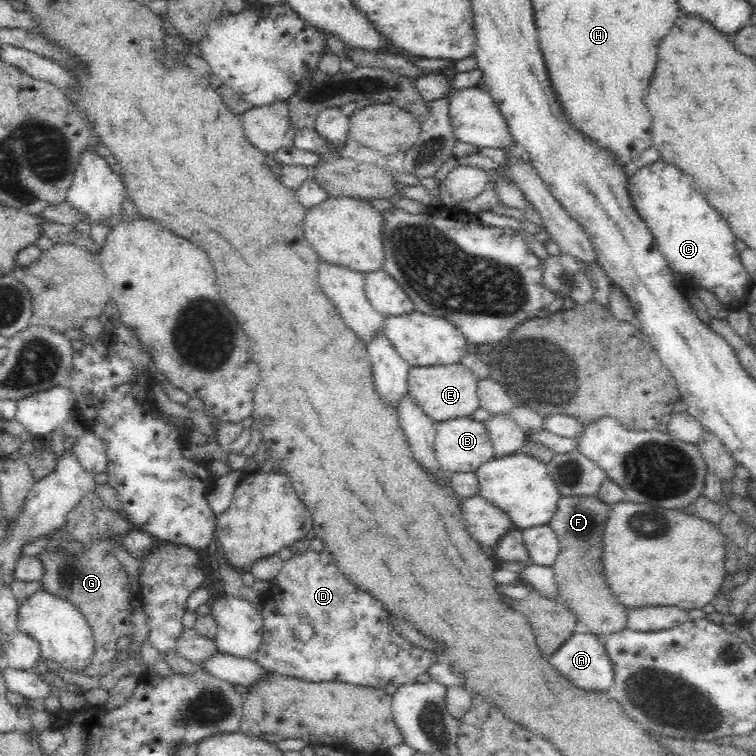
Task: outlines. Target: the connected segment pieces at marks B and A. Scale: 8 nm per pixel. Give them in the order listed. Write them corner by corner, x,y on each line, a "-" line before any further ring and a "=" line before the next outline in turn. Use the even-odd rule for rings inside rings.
471,417
451,418
444,422
435,422
436,429
434,454
444,470
455,472
472,472
478,470
485,462
495,458
490,435
483,422
=
572,633
562,646
552,653
550,664
574,686
582,690
608,690
613,686
613,666
600,638
594,633

